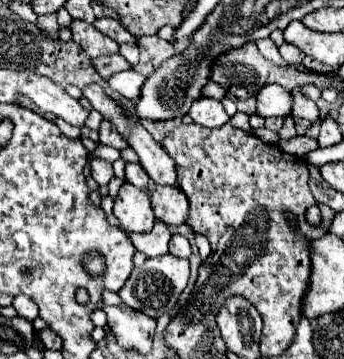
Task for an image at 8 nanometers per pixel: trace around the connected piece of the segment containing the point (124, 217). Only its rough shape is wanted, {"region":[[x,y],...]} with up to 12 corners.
{"region":[[129,182],[115,198],[113,214],[125,232],[151,232],[149,194]]}

